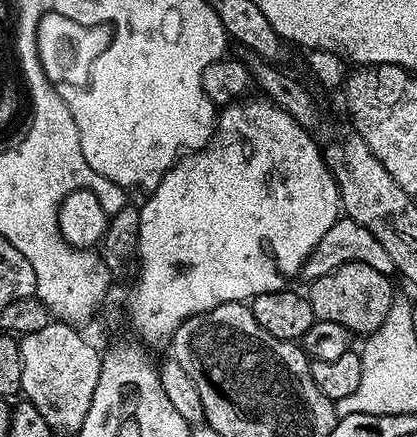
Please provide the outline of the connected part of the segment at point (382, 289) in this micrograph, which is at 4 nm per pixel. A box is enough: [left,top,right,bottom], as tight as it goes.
[305,263,397,337]

